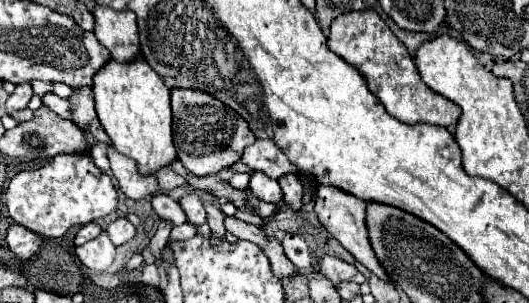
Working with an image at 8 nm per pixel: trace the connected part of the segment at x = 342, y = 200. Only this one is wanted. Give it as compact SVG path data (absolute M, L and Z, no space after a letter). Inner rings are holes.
M319 187L315 193L315 213L319 217L319 221L325 225L325 229L361 263L365 265L373 275L377 275L381 281L391 283L389 275L385 273L385 269L381 267L379 259L375 257L375 251L371 249L369 237L367 237L367 225L365 225L365 201L359 201L357 197L351 197L349 193L343 193L341 189L335 187Z

